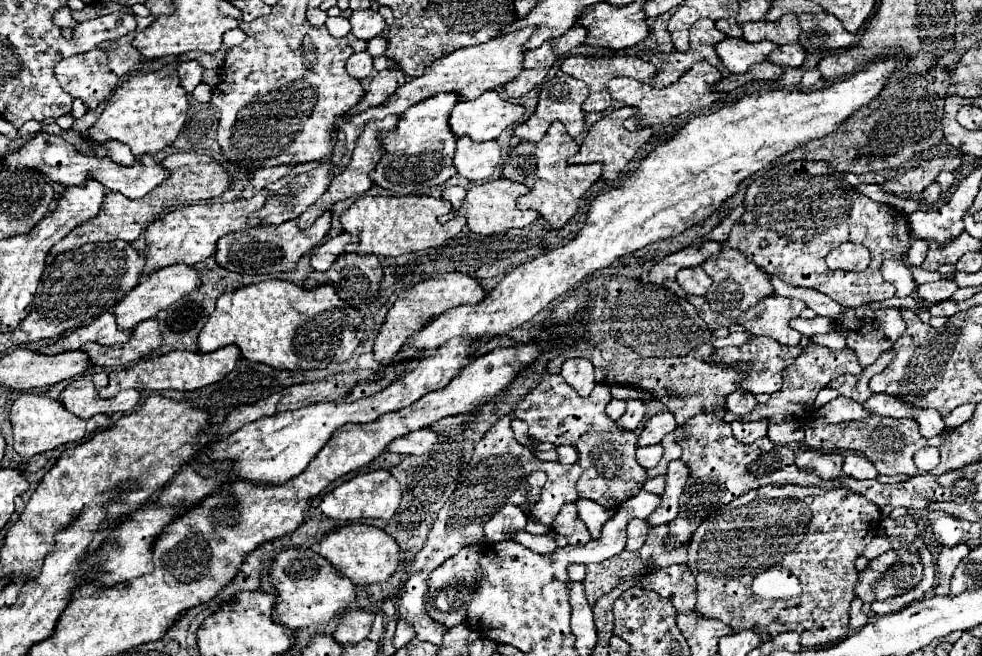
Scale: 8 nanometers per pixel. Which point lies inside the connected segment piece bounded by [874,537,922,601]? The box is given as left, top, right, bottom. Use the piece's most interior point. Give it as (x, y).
(906, 572)

